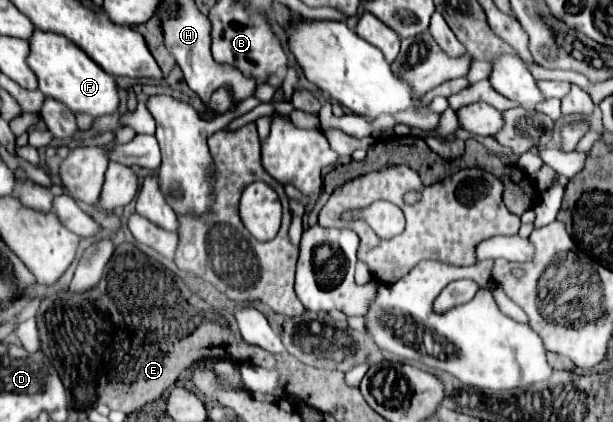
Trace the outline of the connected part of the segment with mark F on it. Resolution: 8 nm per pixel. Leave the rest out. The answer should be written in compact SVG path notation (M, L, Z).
M34 31L30 39L30 57L28 57L30 69L36 73L40 91L46 97L52 97L64 105L72 113L86 113L94 119L104 115L114 115L120 109L120 91L112 75L108 75L100 65L96 65L80 47L72 45L62 35L42 33Z

